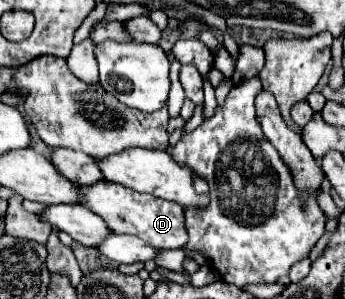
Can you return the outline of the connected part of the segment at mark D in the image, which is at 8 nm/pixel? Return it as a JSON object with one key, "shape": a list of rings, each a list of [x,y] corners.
{"shape":[[[100,180],[100,184],[88,186],[76,184],[76,190],[80,192],[80,204],[96,212],[112,232],[134,234],[156,248],[182,248],[188,240],[184,228],[184,212],[180,204],[172,204],[170,200],[162,200],[152,194],[140,194],[132,188],[108,180]]]}

